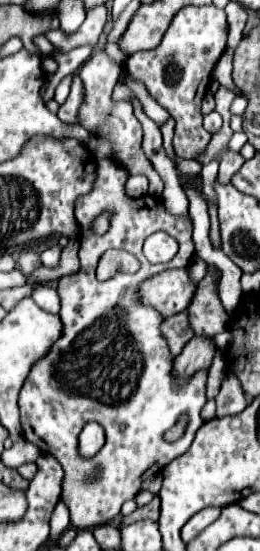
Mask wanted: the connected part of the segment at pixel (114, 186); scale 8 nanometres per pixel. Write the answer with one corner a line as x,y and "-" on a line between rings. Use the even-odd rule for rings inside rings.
99,160
93,194
77,202
77,222
81,226
79,270
59,278
57,284
57,290
71,290
71,294
61,296
63,306
59,314
63,334
45,360
33,366
19,394
25,440
37,444
43,452
53,454
65,468
61,496
69,502
71,526
75,528
93,528
115,520
123,502
135,498
141,490
143,478
157,474
173,458
185,454
195,432
203,424
199,412
207,402
207,370
199,370
187,378
177,378
173,374
175,356
161,332
161,322
165,318
139,298
139,286
145,280
167,268
181,268
191,262
195,254
191,216
169,214
165,204
149,194
141,198
129,196
125,192
127,178
129,172
115,166
113,160
-
103,212
111,214
111,228
99,236
93,232
93,222
-
153,230
165,230
177,240
179,252
171,262
151,264
145,260
143,242
-
109,248
125,248
135,254
141,262
139,272
117,272
111,280
99,282
95,278
95,268
101,254
-
183,412
189,414
187,432
173,444
165,442
163,432
171,428
-
89,422
103,426
107,442
91,460
79,460
77,436
-
95,468
101,470
97,478
93,478

